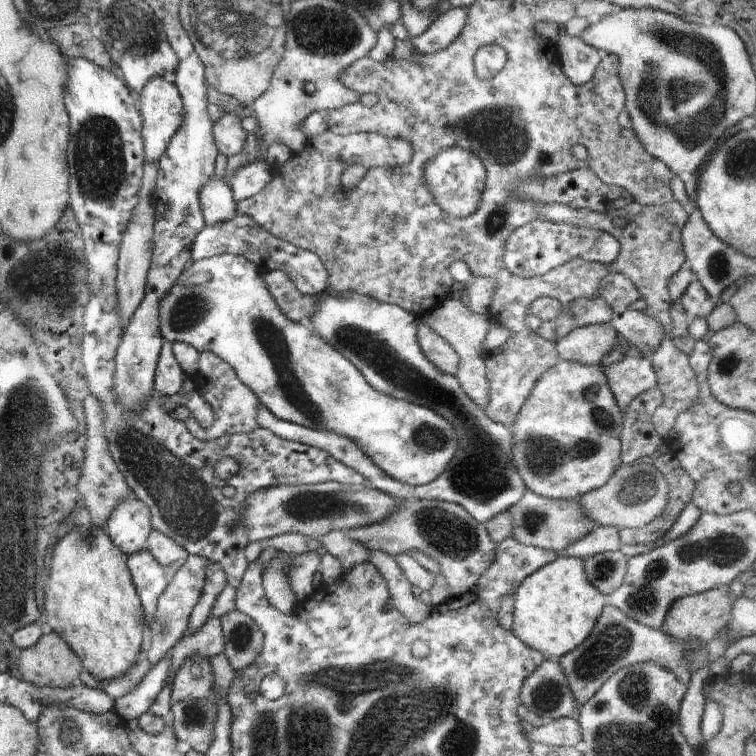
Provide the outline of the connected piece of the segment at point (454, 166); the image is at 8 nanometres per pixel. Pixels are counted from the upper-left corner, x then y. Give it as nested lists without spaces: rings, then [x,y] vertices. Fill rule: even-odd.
[[[450,147],[442,149],[426,163],[423,178],[431,186],[443,211],[453,217],[464,218],[478,210],[485,187],[486,169],[477,154],[460,147]]]

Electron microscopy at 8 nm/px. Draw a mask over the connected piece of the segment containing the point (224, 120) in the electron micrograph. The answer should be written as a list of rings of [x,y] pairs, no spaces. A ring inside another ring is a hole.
[[[235,112],[226,113],[213,125],[214,142],[220,153],[231,157],[243,151],[247,132],[242,128],[238,114]]]

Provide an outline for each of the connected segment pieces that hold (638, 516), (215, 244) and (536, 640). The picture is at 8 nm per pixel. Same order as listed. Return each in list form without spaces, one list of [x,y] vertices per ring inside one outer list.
[[[640,460],[618,467],[606,484],[582,495],[580,502],[585,514],[597,526],[637,529],[663,514],[668,493],[669,486],[664,475],[653,464],[646,464]]]
[[[236,214],[233,219],[225,223],[205,225],[195,236],[191,253],[192,261],[215,257],[222,253],[244,256],[263,273],[276,269],[279,273],[286,274],[296,288],[305,295],[321,293],[327,287],[327,270],[315,252],[298,248],[288,241],[275,237],[271,232],[259,228],[248,215]]]
[[[560,555],[527,576],[513,594],[513,633],[548,660],[558,660],[590,636],[605,604],[603,595],[586,576],[583,559]]]

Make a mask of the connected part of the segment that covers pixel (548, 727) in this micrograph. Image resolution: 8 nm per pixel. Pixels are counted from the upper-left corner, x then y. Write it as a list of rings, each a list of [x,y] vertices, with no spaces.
[[[574,717],[561,718],[544,722],[539,728],[535,728],[526,735],[530,742],[557,747],[580,747],[583,738],[579,722]]]

